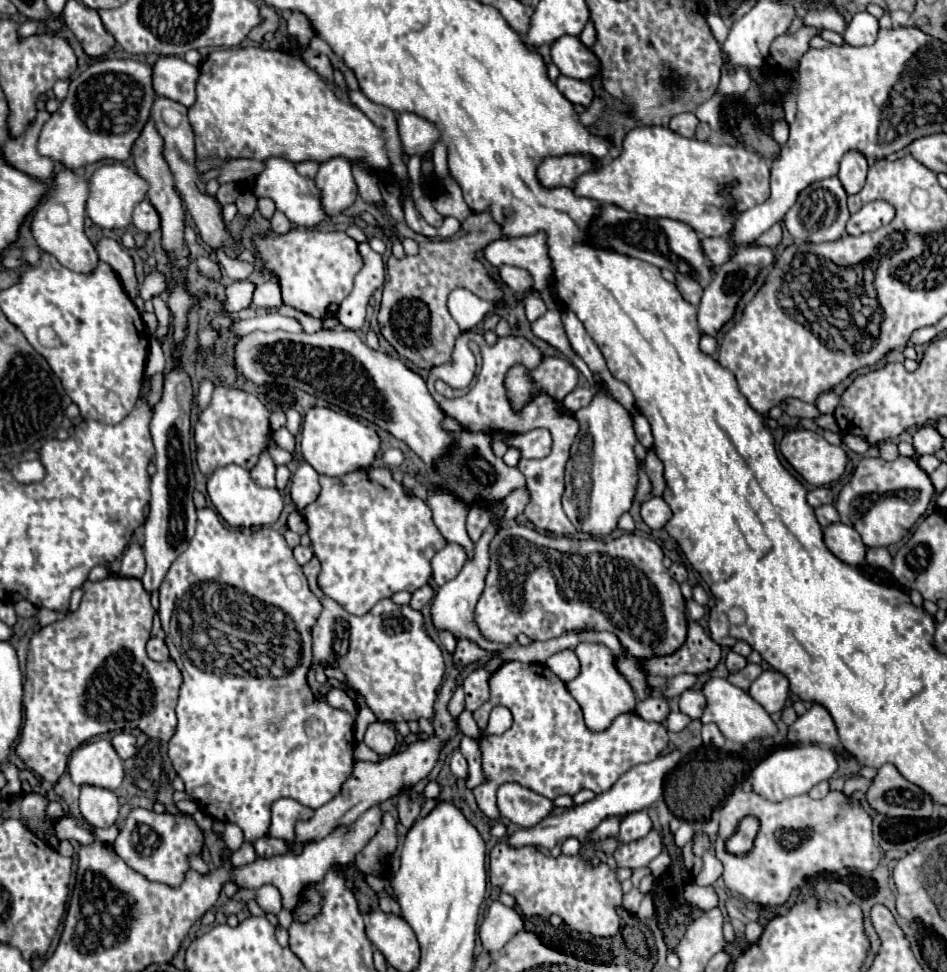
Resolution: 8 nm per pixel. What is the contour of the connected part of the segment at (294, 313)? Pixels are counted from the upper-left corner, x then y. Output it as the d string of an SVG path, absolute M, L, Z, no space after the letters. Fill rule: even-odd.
M280 306L280 308L278 308L278 312L280 312L280 314L284 314L284 316L294 318L294 320L298 320L306 332L318 332L318 330L322 328L322 322L320 322L318 318L312 318L312 316L304 314L304 312L296 310L296 308L290 308L290 306Z

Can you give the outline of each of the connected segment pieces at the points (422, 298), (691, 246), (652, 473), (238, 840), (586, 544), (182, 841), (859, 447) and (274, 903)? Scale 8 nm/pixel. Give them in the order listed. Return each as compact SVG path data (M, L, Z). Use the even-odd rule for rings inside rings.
M482 212L470 214L462 222L462 230L466 234L460 238L422 242L416 256L390 256L386 264L388 282L384 284L378 324L382 328L382 336L396 348L396 352L420 368L430 370L432 366L452 362L454 342L456 334L460 336L460 328L448 314L446 298L454 288L468 288L482 300L496 300L502 296L500 286L476 260L476 252L482 250L484 244L504 238L500 226L488 212Z
M606 204L600 210L600 216L592 222L590 228L592 242L600 248L612 248L616 252L624 252L628 256L636 256L644 262L650 262L660 268L668 268L676 276L676 286L686 302L698 304L704 288L714 278L714 264L702 250L702 242L694 228L680 220L672 218L646 218L636 212L626 212L620 206Z
M650 448L646 454L646 474L648 474L650 484L652 484L652 496L662 496L662 492L664 492L666 484L664 484L662 472L664 472L664 466L658 460L658 456L654 454L654 450Z
M226 822L224 824L224 834L222 834L224 844L234 852L240 848L240 844L244 842L244 832L240 832L240 826L234 822Z
M508 526L508 532L506 528L496 532L496 536L492 538L490 542L490 568L488 568L488 576L486 576L486 588L476 604L476 624L482 632L484 638L488 640L494 640L494 642L504 642L504 644L514 644L516 642L516 636L518 634L528 634L532 640L552 640L552 638L558 638L562 634L568 634L568 632L590 632L590 630L600 630L600 632L612 632L614 636L618 636L620 640L620 646L622 646L622 656L616 660L616 668L618 672L630 682L634 694L638 700L646 700L650 696L650 686L648 686L648 672L644 670L644 662L654 658L654 656L668 656L668 654L674 654L686 640L686 630L688 630L688 620L686 620L686 602L684 602L684 596L680 592L680 584L676 580L672 580L668 568L662 564L664 560L664 554L662 554L662 548L654 542L654 540L648 540L648 538L640 538L636 534L624 534L620 538L610 538L610 540L592 540L592 538L570 538L570 536L546 536L546 534L540 534L538 530L532 530L528 526Z
M136 808L128 814L116 842L114 852L138 874L152 882L162 882L168 886L180 886L190 870L190 854L200 854L204 846L204 834L190 816L182 814L156 814L154 810Z
M844 434L842 436L842 442L856 454L864 454L868 452L868 442L864 438L858 438L858 436L852 436L852 434Z
M262 886L256 892L256 900L270 914L278 914L282 910L282 898L280 898L280 892L276 886Z

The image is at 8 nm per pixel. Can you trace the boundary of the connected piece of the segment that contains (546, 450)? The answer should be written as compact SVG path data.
M536 428L530 430L526 434L514 434L506 440L506 444L510 448L516 448L522 458L544 458L550 454L550 446L552 446L552 438L550 432L544 428Z

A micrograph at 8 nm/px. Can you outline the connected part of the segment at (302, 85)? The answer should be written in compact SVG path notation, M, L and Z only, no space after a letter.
M226 48L210 52L198 66L200 76L196 82L196 102L188 108L190 126L196 136L196 156L200 160L210 158L262 158L272 156L304 162L316 160L326 162L334 156L344 156L348 160L362 158L376 172L386 172L390 168L384 138L380 128L360 112L356 106L346 104L336 98L334 86L322 80L314 70L310 70L298 54L284 50L264 50L264 48Z

